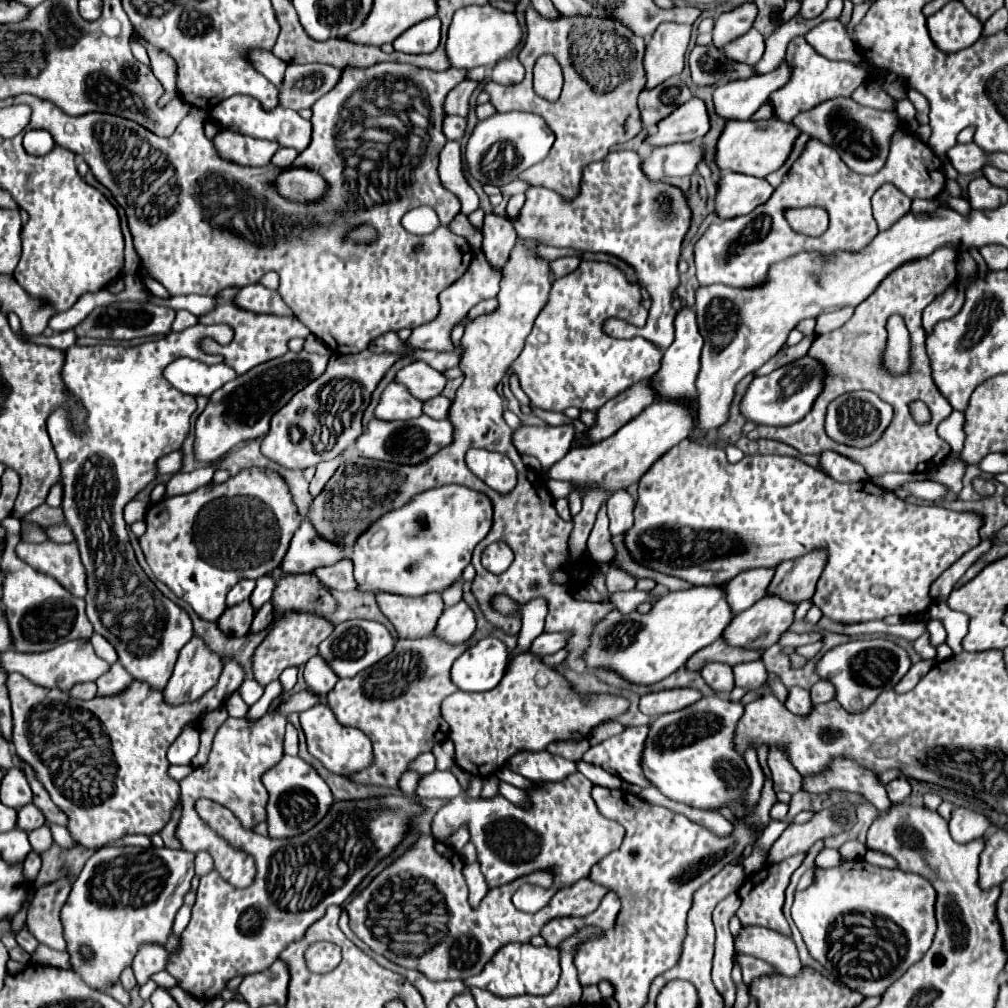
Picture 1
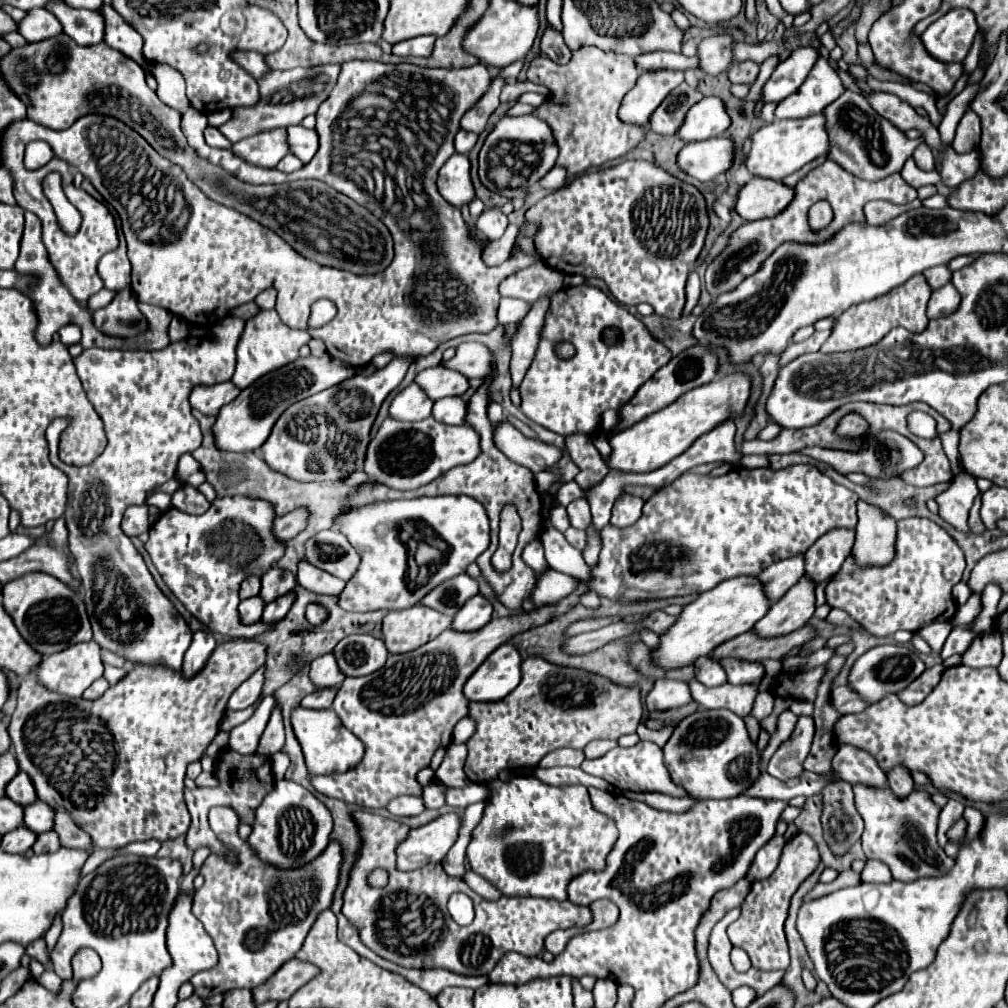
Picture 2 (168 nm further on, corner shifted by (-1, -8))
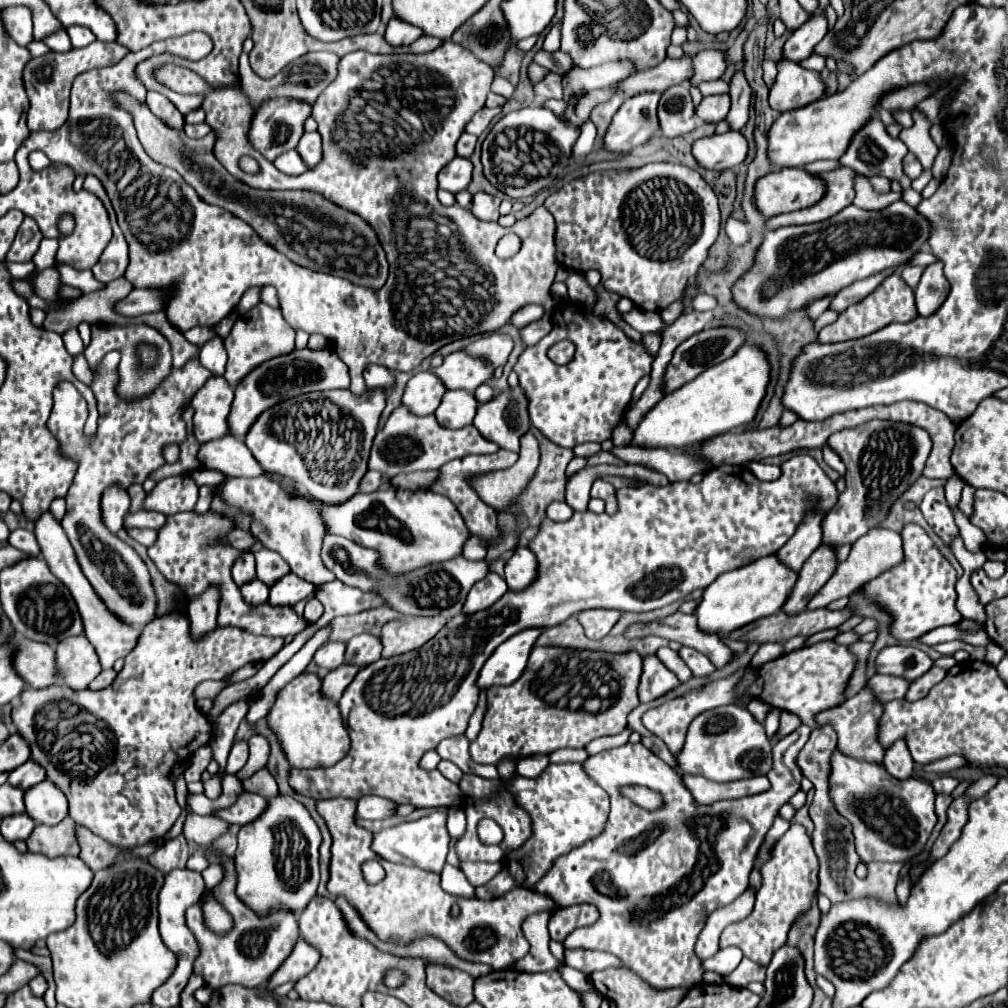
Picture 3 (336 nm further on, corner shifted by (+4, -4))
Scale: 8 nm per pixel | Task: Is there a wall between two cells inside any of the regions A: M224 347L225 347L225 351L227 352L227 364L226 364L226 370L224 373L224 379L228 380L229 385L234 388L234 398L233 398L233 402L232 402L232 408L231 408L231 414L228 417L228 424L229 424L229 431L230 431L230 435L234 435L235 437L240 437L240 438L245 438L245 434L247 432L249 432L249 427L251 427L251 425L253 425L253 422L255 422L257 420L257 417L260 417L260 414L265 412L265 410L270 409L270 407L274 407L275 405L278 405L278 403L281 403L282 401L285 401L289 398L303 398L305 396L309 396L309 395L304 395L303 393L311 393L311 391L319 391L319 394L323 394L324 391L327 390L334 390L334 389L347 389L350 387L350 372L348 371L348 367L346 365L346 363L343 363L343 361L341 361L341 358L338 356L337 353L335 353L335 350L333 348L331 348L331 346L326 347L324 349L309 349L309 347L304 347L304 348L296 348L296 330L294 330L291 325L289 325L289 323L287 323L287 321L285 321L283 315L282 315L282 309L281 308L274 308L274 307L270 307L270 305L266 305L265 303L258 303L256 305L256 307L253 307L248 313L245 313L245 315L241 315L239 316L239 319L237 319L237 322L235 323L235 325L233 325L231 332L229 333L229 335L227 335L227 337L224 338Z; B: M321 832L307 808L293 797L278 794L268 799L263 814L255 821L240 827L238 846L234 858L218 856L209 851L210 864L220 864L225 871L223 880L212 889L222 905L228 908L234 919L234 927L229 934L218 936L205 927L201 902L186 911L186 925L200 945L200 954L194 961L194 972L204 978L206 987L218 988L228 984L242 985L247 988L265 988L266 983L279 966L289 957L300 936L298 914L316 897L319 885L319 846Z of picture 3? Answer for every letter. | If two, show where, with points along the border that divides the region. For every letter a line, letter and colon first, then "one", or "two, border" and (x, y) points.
A: two, border (296, 348), (291, 352), (274, 356), (258, 364), (234, 388)
B: two, border (234, 858), (234, 892), (246, 906), (261, 917), (276, 910), (292, 912), (297, 916)

